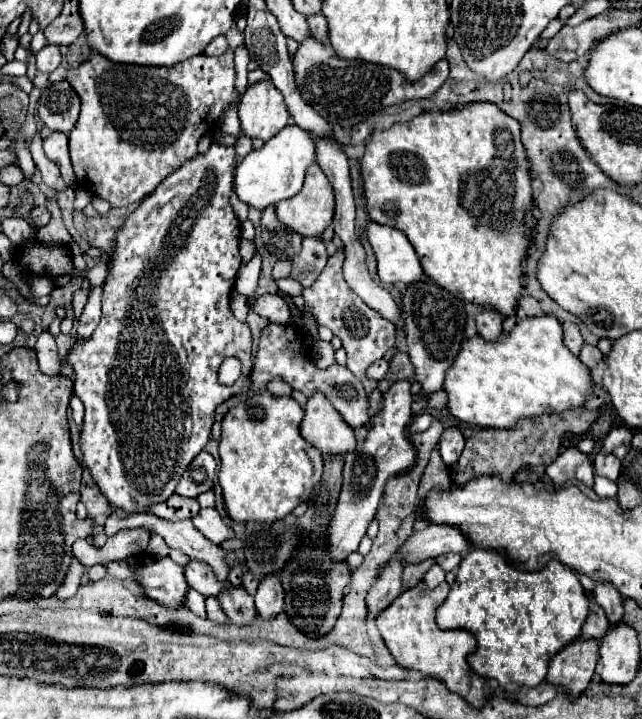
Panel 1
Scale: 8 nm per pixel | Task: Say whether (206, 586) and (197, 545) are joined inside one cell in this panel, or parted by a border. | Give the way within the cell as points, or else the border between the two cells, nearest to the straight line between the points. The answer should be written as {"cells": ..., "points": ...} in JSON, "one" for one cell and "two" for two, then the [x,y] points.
{"cells":"two","points":[[191,560],[200,562],[201,564],[208,565],[209,570],[213,572],[213,576],[216,576],[217,582],[219,584],[224,584]]}

